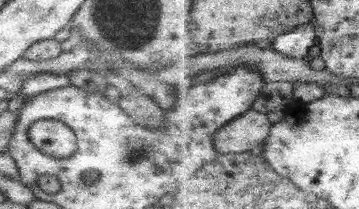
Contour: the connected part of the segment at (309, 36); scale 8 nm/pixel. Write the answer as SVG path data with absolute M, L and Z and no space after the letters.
M312 23L301 24L295 29L277 36L270 46L283 55L302 59L316 44L316 37L315 26Z

